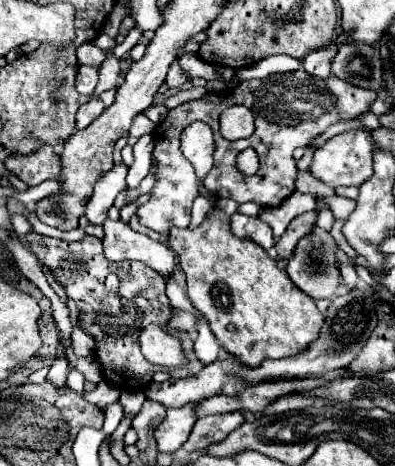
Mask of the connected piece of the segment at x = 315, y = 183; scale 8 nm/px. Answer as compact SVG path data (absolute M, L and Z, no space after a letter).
M298 171L295 183L296 191L324 198L335 194L335 190L315 179L309 172Z

